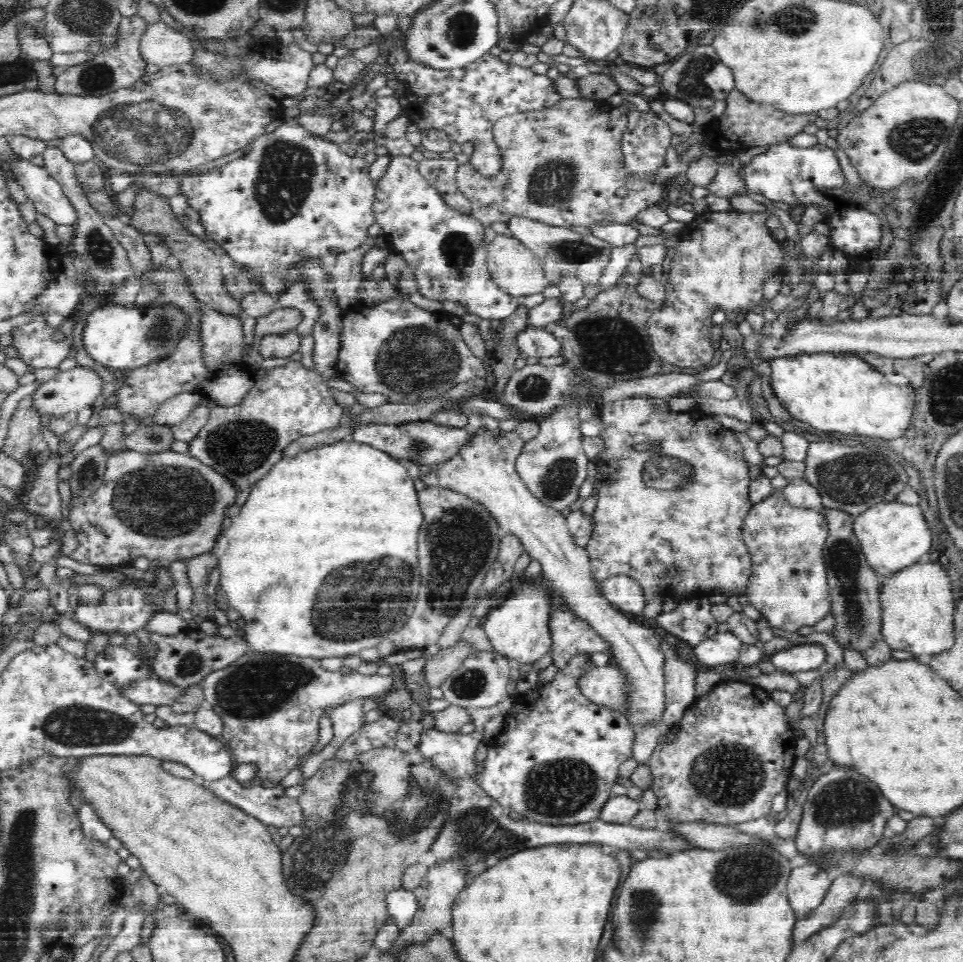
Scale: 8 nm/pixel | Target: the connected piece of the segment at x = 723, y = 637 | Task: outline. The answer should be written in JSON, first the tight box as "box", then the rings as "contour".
{"box":[693,631,742,666],"contour":[[[726,631],[725,633],[716,633],[712,638],[703,640],[693,647],[693,650],[696,652],[696,658],[700,664],[716,666],[734,662],[739,657],[742,645],[742,641],[738,637],[730,631]]]}

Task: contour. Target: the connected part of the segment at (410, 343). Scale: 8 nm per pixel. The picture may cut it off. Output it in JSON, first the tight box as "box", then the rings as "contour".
{"box":[336,299,486,404],"contour":[[[392,299],[392,302],[384,302],[374,308],[362,306],[361,302],[357,302],[344,314],[344,328],[339,335],[341,346],[336,372],[342,374],[338,378],[350,382],[359,392],[384,394],[388,396],[390,403],[416,404],[420,400],[436,398],[452,390],[454,386],[482,378],[486,374],[483,360],[472,355],[459,327],[444,322],[444,318],[436,320],[430,311],[422,310],[411,302]]]}

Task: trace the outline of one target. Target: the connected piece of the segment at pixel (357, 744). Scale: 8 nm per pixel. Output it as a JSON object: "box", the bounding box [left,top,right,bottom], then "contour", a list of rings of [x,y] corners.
{"box":[335,716,400,761],"contour":[[[385,716],[376,722],[366,723],[364,728],[346,739],[335,757],[338,761],[354,761],[360,753],[371,752],[372,749],[396,748],[396,732],[400,728],[396,720]]]}

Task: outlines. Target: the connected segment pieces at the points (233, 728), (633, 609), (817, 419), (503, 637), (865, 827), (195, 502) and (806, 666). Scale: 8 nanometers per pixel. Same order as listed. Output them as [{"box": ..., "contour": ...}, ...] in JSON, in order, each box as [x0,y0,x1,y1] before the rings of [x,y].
[{"box":[201,644,394,784],"contour":[[[247,644],[246,654],[226,666],[211,672],[201,683],[204,690],[204,704],[219,714],[223,721],[221,738],[230,742],[227,748],[231,751],[236,764],[254,763],[258,767],[258,776],[266,784],[282,782],[282,778],[296,768],[302,754],[308,754],[318,744],[320,718],[330,707],[336,709],[357,699],[379,699],[392,690],[394,677],[372,674],[364,676],[355,670],[343,675],[340,671],[329,671],[321,667],[319,659],[302,658],[290,654],[274,652],[254,652]]]},{"box":[599,575,647,614],"contour":[[[616,575],[599,583],[601,592],[619,610],[633,614],[642,613],[647,600],[641,584],[631,576]]]},{"box":[769,352,914,440],"contour":[[[820,352],[782,356],[769,361],[771,387],[776,397],[792,417],[807,422],[812,428],[824,430],[824,432],[840,432],[840,434],[894,440],[894,438],[900,438],[910,426],[914,402],[908,396],[908,392],[904,392],[900,386],[890,384],[882,372],[878,372],[864,361],[862,355]]]},{"box":[480,584,552,664],"contour":[[[526,584],[520,586],[500,605],[494,606],[492,612],[488,612],[480,625],[486,632],[495,652],[502,656],[515,660],[521,664],[532,664],[546,656],[550,652],[552,644],[549,627],[548,610],[550,610],[550,594],[540,584]]]},{"box":[794,765,896,856],"contour":[[[834,765],[815,780],[803,802],[794,847],[797,854],[808,852],[809,856],[818,856],[818,852],[830,848],[872,848],[888,833],[887,822],[896,811],[874,782],[858,776],[847,766]]]},{"box":[68,450,238,570],"contour":[[[133,450],[116,451],[107,457],[107,465],[103,476],[103,482],[100,488],[90,496],[90,498],[72,498],[70,502],[70,512],[68,512],[68,522],[74,529],[78,546],[72,550],[69,558],[73,558],[84,564],[93,564],[102,566],[104,570],[109,568],[128,564],[129,566],[134,559],[139,556],[149,558],[150,569],[158,567],[169,567],[171,562],[175,560],[186,561],[189,558],[203,555],[212,551],[217,542],[217,537],[222,532],[222,521],[226,518],[226,508],[232,506],[236,500],[238,486],[234,485],[233,481],[228,482],[228,477],[222,476],[217,469],[210,468],[207,464],[202,464],[202,461],[190,456],[189,453],[174,452],[166,450],[166,452],[156,452],[156,454],[140,454]]]},{"box":[767,643,826,673],"contour":[[[803,643],[776,651],[767,657],[777,670],[795,673],[817,669],[825,661],[826,655],[818,643]]]}]

